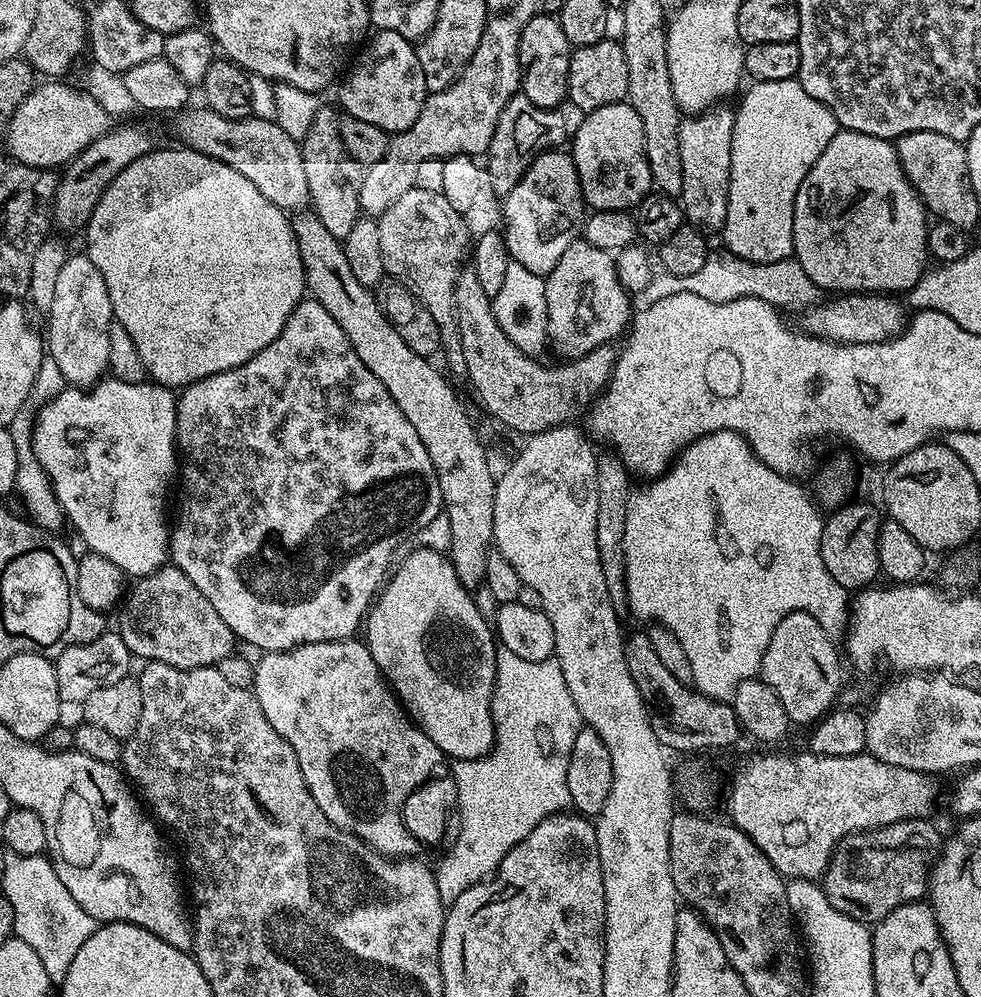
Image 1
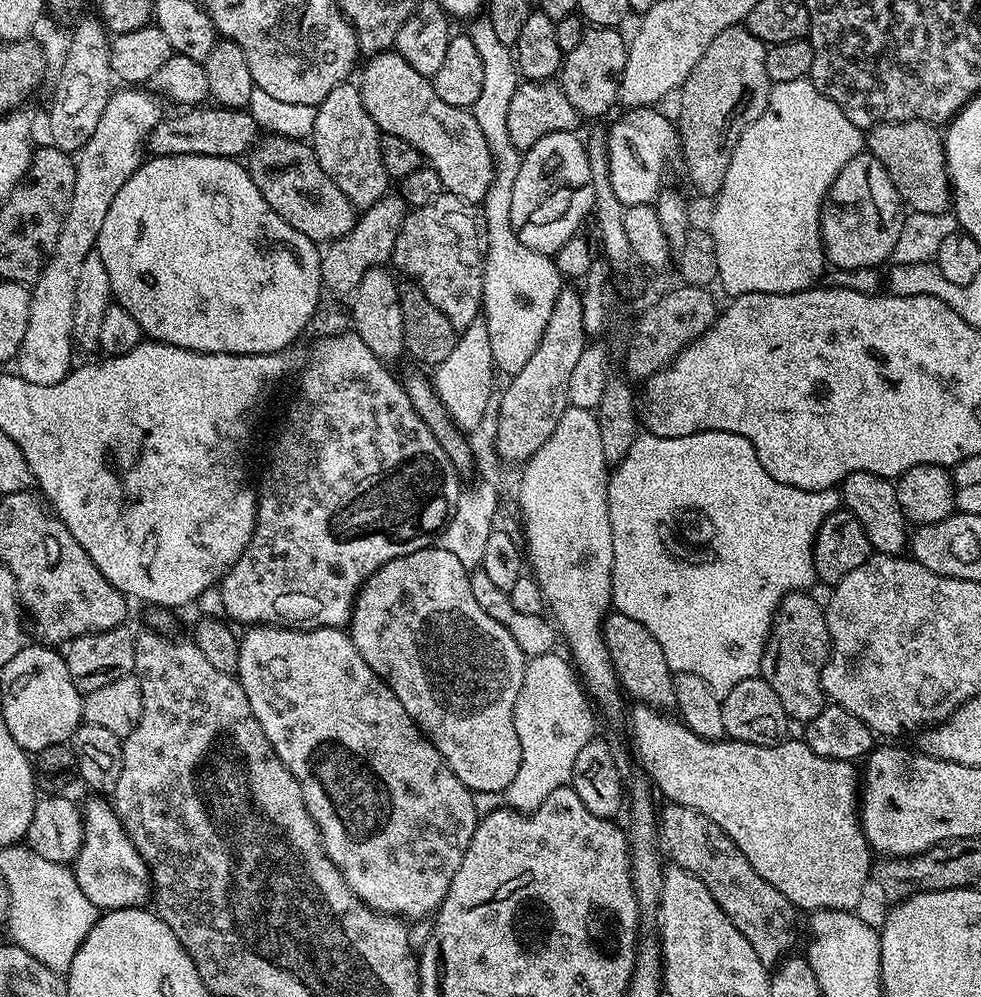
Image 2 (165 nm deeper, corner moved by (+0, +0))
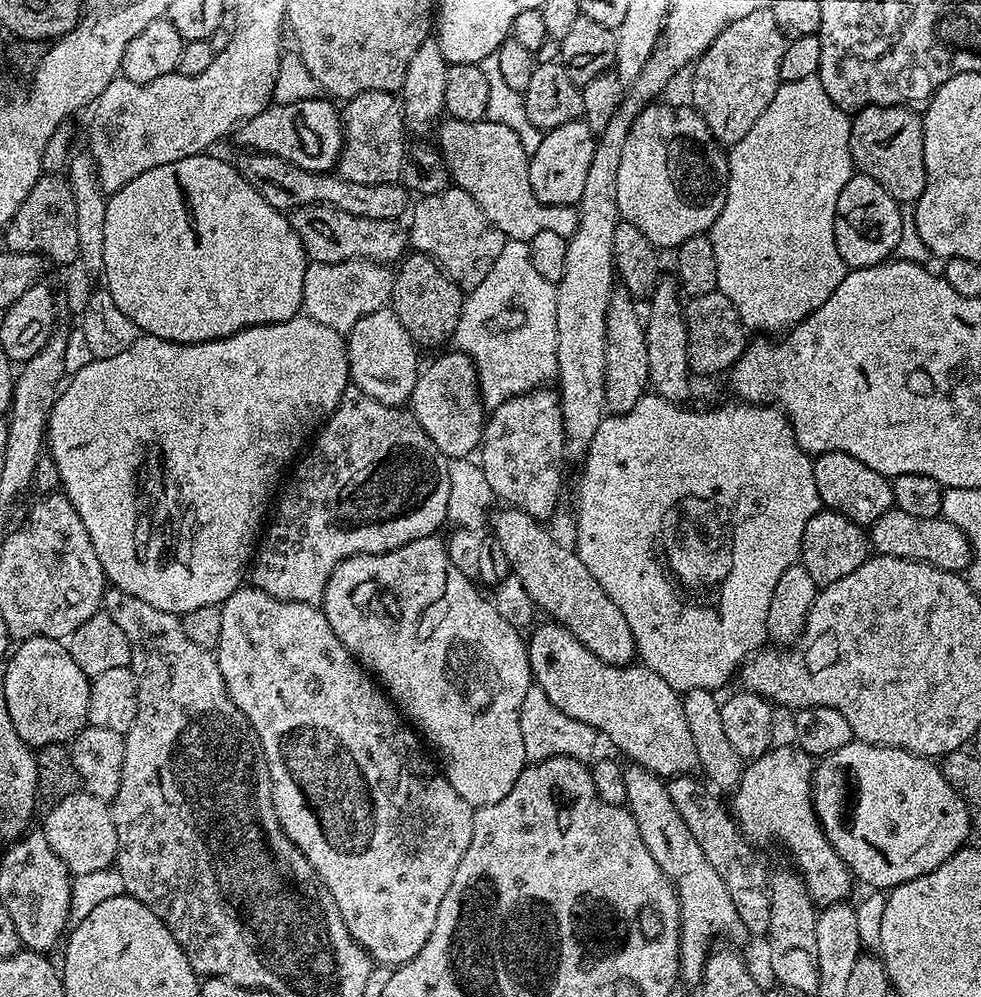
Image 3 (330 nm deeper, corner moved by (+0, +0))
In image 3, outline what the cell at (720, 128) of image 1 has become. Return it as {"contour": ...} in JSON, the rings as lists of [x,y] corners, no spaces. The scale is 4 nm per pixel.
{"contour":[[[771,8],[754,10],[738,22],[730,22],[700,59],[692,72],[691,107],[706,122],[712,137],[722,146],[738,143],[758,122],[762,110],[770,106],[770,98],[780,88],[780,67],[786,37],[778,30],[778,22]]]}

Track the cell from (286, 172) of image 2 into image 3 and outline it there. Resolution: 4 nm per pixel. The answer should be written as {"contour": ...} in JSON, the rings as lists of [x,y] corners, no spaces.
{"contour":[[[301,204],[291,209],[290,219],[292,229],[298,234],[304,252],[313,264],[337,264],[347,260],[375,260],[378,264],[388,264],[399,261],[410,244],[407,231],[403,227],[399,228],[401,225],[397,221],[358,218],[354,214],[346,214],[346,210],[338,210],[329,204]]]}

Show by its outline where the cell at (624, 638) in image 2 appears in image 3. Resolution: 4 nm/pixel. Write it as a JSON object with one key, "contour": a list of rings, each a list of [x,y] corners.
{"contour":[[[501,507],[501,512],[493,511],[490,516],[491,535],[502,546],[512,567],[511,573],[518,576],[535,607],[545,612],[545,617],[561,624],[590,654],[602,658],[607,664],[628,666],[637,659],[636,639],[630,634],[630,624],[614,606],[614,598],[598,586],[594,574],[582,566],[582,558],[568,545],[559,544],[545,525],[526,514],[520,508]]]}

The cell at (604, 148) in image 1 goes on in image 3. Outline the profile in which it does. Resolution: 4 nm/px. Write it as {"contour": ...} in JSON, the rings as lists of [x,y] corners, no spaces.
{"contour":[[[653,102],[647,108],[643,108],[638,114],[638,118],[630,126],[630,134],[626,134],[626,147],[622,150],[622,158],[618,162],[618,194],[616,195],[616,205],[620,211],[620,219],[638,226],[642,234],[654,245],[657,250],[675,250],[680,247],[686,238],[705,235],[714,226],[718,214],[722,214],[722,206],[726,202],[726,190],[728,189],[728,158],[725,149],[710,134],[706,122],[702,119],[695,108],[685,106],[685,108],[675,108],[672,104],[660,104]]]}

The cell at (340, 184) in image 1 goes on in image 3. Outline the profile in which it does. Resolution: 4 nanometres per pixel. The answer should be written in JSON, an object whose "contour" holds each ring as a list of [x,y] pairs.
{"contour":[[[370,90],[352,97],[342,108],[344,149],[338,175],[355,184],[395,184],[400,180],[406,155],[406,125],[401,101],[393,93]]]}

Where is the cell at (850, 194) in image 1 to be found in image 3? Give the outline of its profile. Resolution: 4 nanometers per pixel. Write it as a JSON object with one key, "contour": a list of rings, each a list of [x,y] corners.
{"contour":[[[854,174],[850,182],[838,194],[838,206],[834,218],[834,234],[838,254],[842,254],[849,269],[865,268],[883,264],[893,255],[900,244],[900,235],[904,232],[904,220],[900,217],[901,205],[874,178],[863,174]]]}

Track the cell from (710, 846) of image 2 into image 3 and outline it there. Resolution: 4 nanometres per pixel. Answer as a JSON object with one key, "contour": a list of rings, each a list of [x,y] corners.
{"contour":[[[696,774],[671,777],[667,785],[670,802],[674,802],[678,814],[682,814],[682,822],[686,822],[690,834],[694,834],[698,846],[702,846],[702,854],[706,854],[710,866],[714,866],[715,872],[721,876],[722,883],[726,886],[726,891],[730,893],[730,899],[738,910],[741,929],[752,936],[767,937],[770,926],[770,872],[769,869],[764,869],[764,864],[756,853],[759,851],[740,829],[729,805],[725,801],[723,804],[716,797],[719,795]]]}

